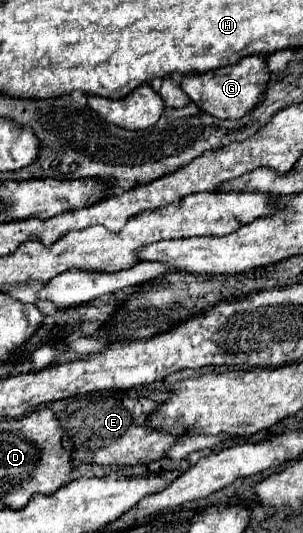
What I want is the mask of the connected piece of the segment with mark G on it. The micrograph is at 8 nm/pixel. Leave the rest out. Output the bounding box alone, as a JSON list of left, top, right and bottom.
[182,55,270,119]

